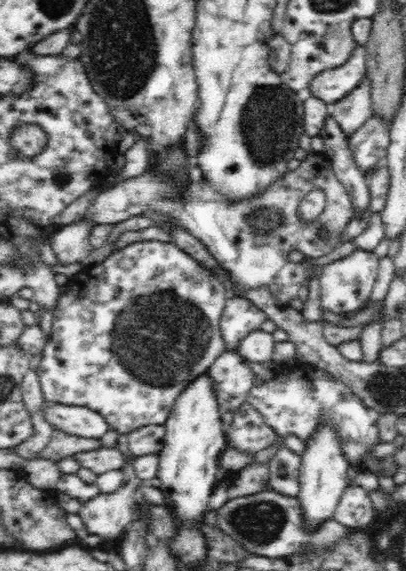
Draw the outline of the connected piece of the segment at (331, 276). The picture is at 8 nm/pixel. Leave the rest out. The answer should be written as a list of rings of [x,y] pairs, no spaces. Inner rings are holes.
[[[359,248],[350,255],[323,266],[319,275],[320,303],[323,309],[339,315],[363,309],[378,277],[378,259],[374,252]]]

